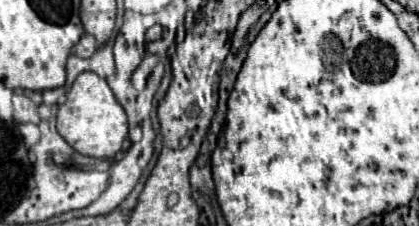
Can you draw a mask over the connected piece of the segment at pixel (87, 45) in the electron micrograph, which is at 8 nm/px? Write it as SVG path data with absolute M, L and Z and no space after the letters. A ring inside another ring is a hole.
M83 34L81 40L75 44L72 49L73 54L77 54L79 58L91 58L97 50L97 42L95 38L91 38L91 34Z

